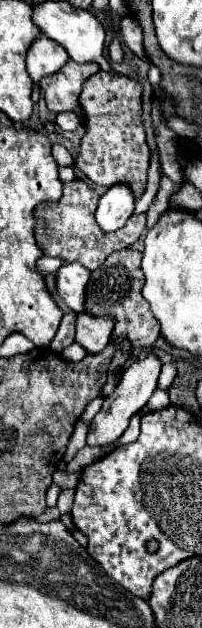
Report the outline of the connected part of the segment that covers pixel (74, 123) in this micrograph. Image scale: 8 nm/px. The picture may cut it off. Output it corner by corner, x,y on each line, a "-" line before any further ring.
67,111
67,113
59,113
57,115
57,125
63,131
75,131
81,125
81,121
79,121
79,117
77,117
75,111

